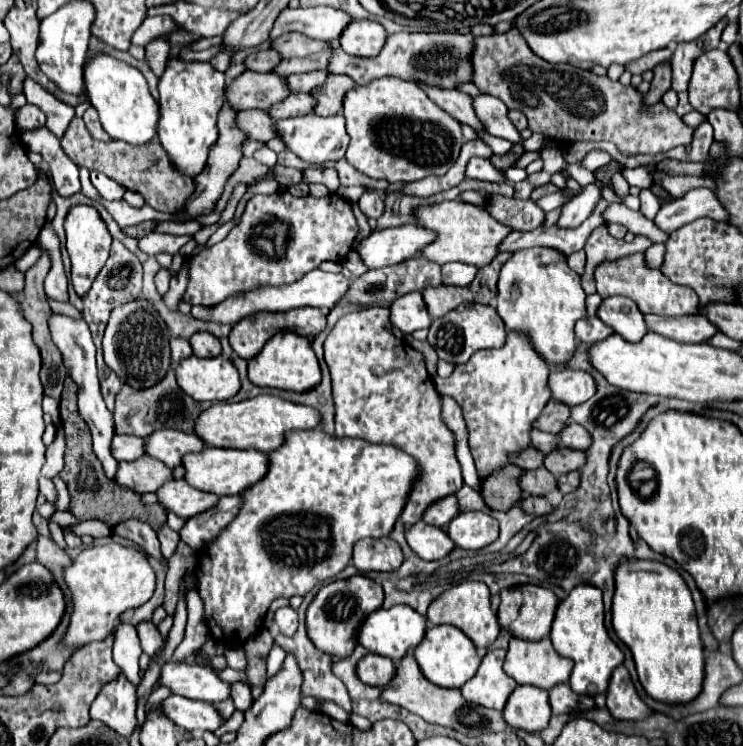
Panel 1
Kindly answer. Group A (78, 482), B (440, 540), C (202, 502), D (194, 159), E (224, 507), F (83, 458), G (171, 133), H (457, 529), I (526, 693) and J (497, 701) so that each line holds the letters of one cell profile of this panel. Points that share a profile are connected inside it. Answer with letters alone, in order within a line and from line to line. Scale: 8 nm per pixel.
A F
B
C
D G
E
H
I
J

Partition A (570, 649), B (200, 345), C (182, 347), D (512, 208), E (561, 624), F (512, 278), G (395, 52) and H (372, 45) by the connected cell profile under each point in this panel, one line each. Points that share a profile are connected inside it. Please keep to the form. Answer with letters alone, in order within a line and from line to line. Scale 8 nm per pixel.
A E
B
C
D
F
G
H

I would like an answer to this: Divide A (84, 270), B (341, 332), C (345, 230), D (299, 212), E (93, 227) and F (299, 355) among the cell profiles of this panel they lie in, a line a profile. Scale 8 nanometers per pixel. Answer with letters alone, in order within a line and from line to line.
A E
B
C D
F

